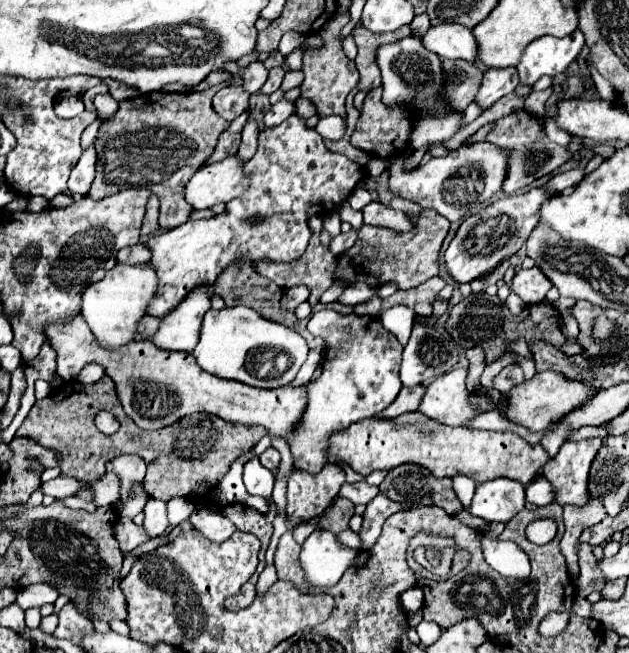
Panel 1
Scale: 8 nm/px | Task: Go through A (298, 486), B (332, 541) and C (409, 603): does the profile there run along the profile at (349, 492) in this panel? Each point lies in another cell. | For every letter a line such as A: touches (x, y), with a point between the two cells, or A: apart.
A: touches (340, 488)
B: apart
C: apart

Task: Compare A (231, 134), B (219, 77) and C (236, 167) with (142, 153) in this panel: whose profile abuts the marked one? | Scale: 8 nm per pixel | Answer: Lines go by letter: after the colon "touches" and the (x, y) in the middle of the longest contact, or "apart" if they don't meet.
A: touches (217, 141)
B: touches (207, 88)
C: touches (187, 183)

